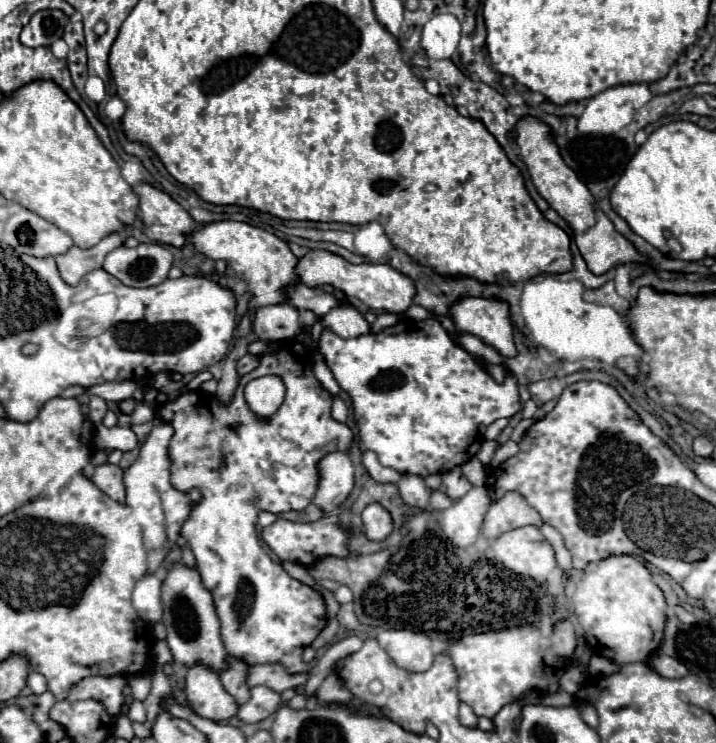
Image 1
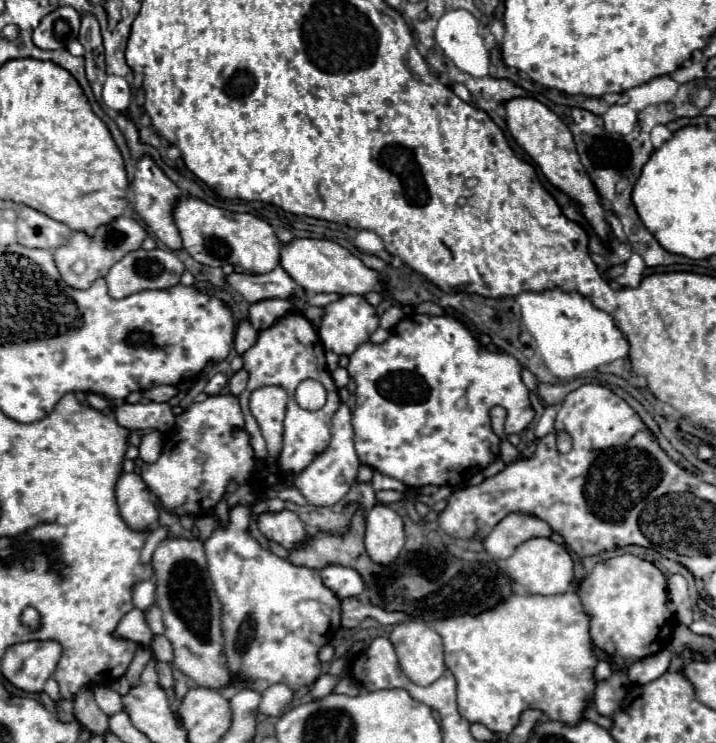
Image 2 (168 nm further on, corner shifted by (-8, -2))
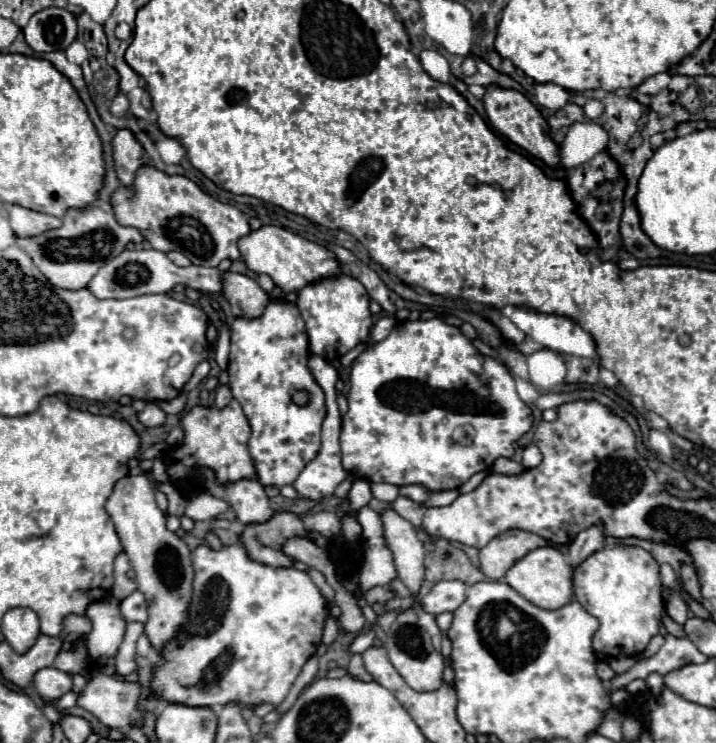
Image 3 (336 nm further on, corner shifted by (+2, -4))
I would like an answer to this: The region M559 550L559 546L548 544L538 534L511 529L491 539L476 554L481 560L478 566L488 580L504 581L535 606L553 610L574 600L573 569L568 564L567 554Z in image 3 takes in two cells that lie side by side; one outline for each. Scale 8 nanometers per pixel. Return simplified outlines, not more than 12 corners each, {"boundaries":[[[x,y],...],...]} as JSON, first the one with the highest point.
{"boundaries":[[[511,529],[478,549],[478,566],[502,581],[518,558],[548,545],[533,532]],[[552,544],[512,564],[502,581],[539,608],[574,600],[573,569]]]}

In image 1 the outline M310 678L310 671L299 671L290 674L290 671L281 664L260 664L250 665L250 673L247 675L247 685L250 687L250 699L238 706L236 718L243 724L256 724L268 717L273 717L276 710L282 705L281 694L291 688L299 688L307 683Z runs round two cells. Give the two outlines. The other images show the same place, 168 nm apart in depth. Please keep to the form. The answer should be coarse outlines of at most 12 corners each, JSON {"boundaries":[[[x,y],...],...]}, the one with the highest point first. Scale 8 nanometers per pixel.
{"boundaries":[[[281,664],[250,665],[247,685],[267,686],[279,695],[307,683],[310,671]],[[267,686],[250,688],[236,718],[256,724],[273,717],[281,695]]]}

